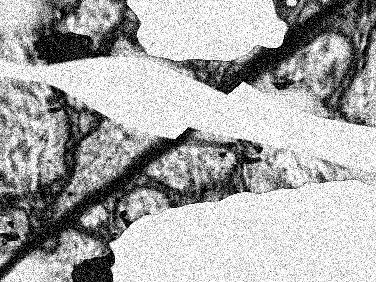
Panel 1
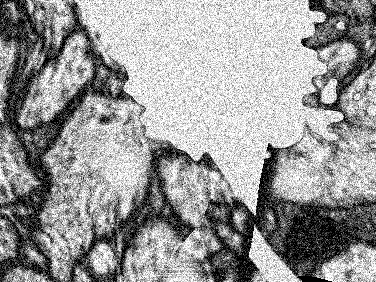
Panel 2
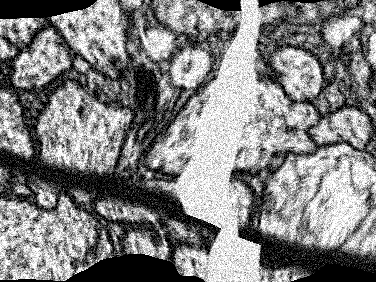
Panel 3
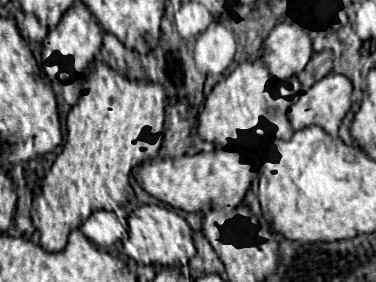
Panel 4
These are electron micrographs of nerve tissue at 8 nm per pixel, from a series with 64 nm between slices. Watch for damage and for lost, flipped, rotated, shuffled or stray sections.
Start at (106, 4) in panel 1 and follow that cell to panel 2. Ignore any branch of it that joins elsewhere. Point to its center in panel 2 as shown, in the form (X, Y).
(54, 89)

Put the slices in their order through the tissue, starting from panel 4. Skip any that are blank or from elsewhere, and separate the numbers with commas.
4, 3, 2, 1

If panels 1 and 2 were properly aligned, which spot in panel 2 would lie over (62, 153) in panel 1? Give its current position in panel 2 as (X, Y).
(26, 168)

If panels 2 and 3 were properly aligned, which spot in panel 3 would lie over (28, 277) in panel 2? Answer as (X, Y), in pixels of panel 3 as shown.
(11, 206)

